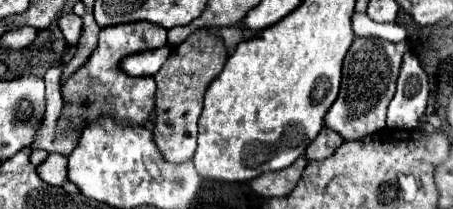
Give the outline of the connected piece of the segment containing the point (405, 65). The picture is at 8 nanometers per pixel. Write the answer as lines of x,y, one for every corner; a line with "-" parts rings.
404,54
396,94
387,110
386,126
392,130
413,130
426,110
430,86
418,58

